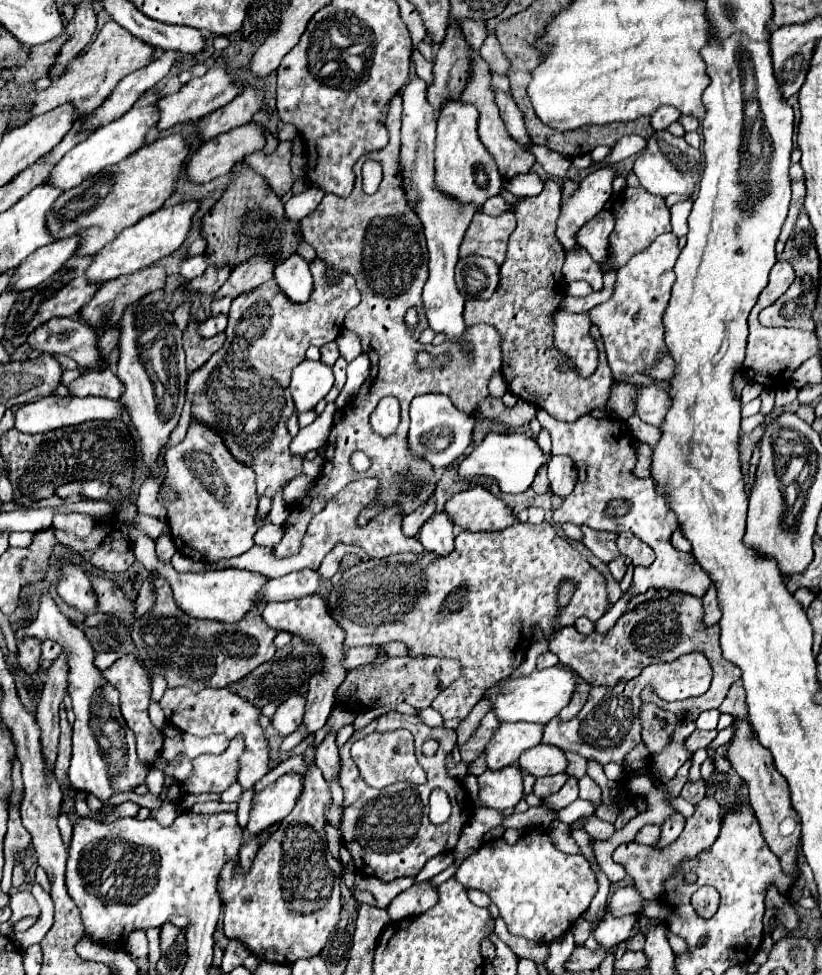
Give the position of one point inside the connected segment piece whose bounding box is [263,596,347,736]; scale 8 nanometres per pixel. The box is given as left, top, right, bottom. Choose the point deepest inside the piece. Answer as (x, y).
(309, 618)

